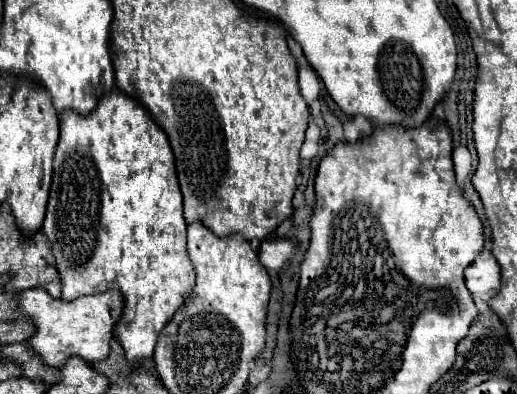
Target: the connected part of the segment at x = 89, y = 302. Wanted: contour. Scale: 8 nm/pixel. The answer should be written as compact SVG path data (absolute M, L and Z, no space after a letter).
M26 289L20 293L20 309L22 315L32 319L38 327L36 335L32 335L32 339L28 341L34 347L34 351L46 361L46 365L50 367L64 365L66 359L74 355L94 363L108 357L114 327L124 311L124 297L120 295L120 291L110 289L100 295L62 301L62 299L54 299L44 289Z

